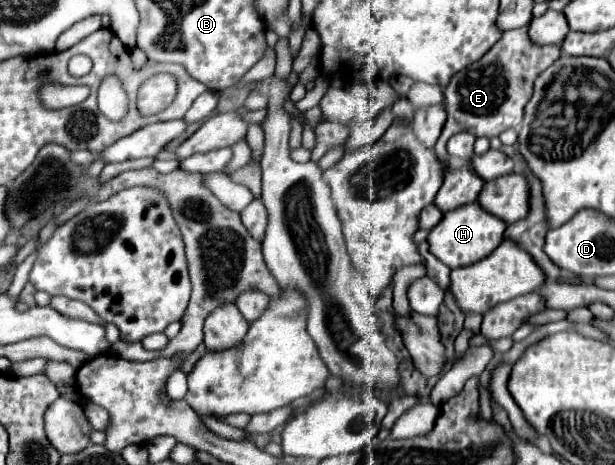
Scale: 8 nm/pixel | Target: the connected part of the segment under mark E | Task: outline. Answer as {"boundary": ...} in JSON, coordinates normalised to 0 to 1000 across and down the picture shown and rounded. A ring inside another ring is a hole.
{"boundary":[[[859,54],[852,62],[833,62],[774,135],[761,148],[741,157],[728,187],[722,191],[722,222],[728,256],[715,286],[715,299],[706,314],[706,327],[717,351],[730,355],[730,335],[722,327],[725,303],[751,282],[761,282],[774,295],[810,295],[823,277],[846,273],[852,226],[865,204],[865,178],[878,153],[898,140],[911,123],[907,97],[872,97],[859,80]]]}

